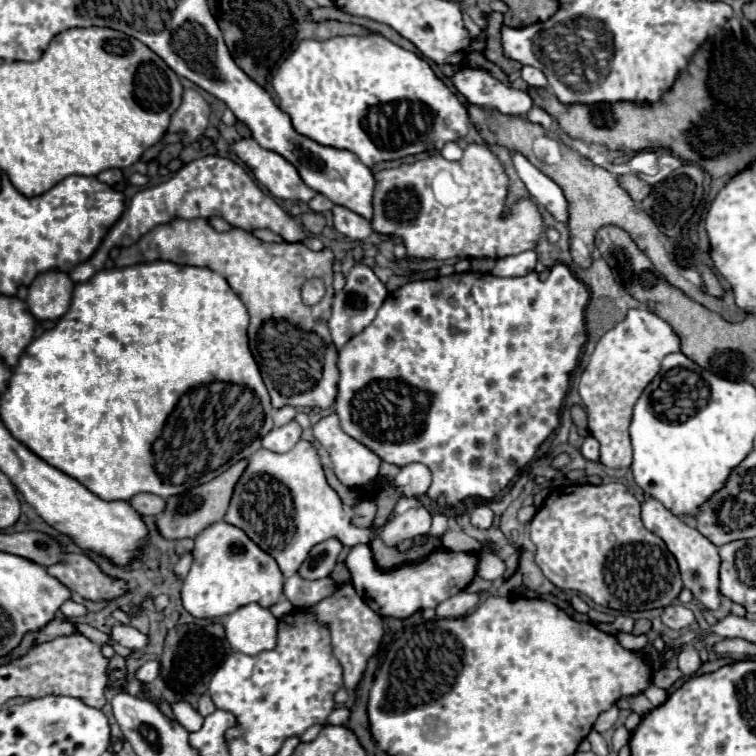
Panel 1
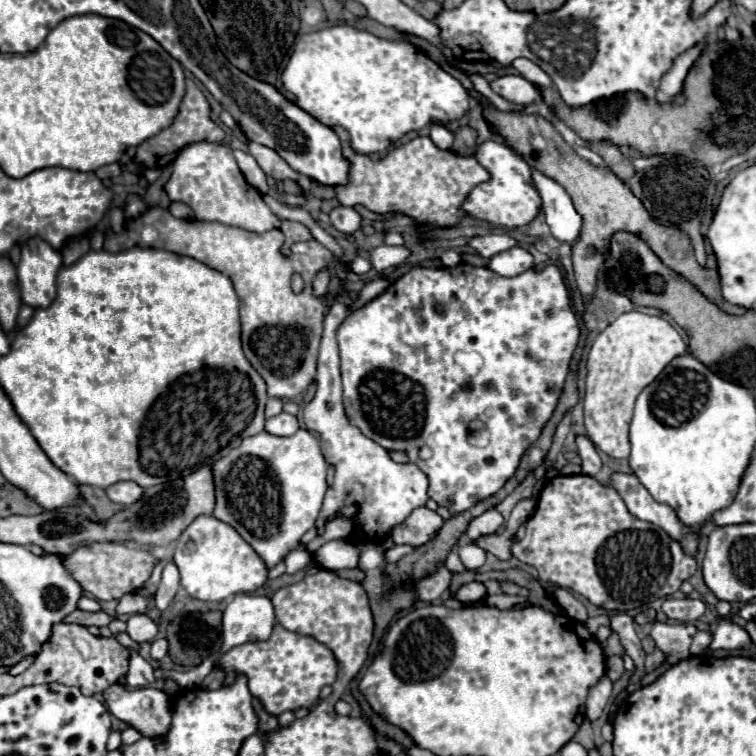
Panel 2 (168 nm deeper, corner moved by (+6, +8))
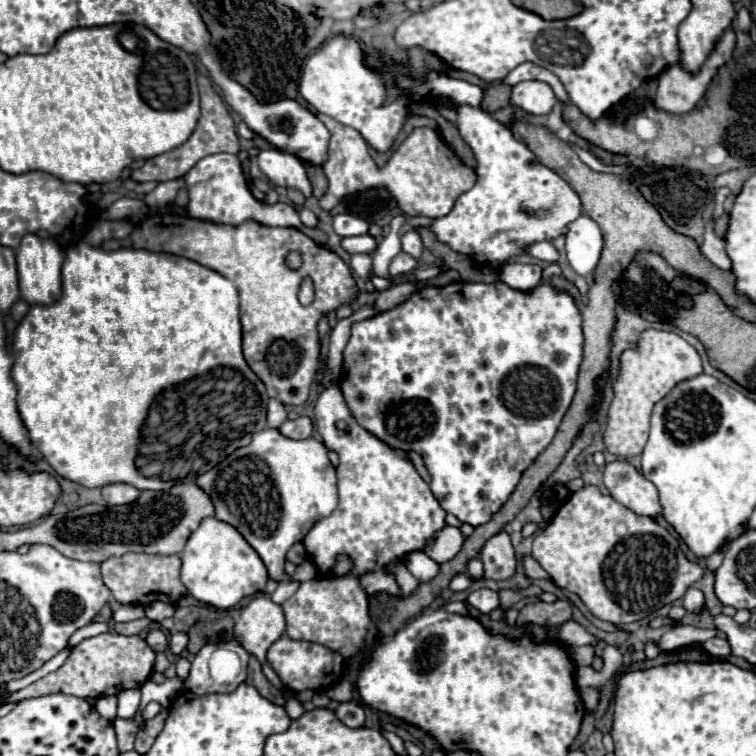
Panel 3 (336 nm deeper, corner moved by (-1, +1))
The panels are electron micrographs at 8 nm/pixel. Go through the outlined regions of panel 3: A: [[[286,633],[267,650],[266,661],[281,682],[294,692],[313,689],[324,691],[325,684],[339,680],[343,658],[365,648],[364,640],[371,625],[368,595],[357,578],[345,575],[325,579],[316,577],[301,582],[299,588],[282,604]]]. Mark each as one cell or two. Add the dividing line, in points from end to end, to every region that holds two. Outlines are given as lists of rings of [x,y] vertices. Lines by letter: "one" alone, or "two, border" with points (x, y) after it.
A: two, border (285, 635), (297, 640), (320, 643), (334, 649), (343, 657)

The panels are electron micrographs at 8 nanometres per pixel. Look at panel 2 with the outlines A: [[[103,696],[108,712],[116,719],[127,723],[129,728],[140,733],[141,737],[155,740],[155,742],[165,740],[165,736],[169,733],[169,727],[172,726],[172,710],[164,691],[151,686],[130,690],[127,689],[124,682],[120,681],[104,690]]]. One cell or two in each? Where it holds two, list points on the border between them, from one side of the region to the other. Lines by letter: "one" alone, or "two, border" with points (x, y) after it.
A: one

